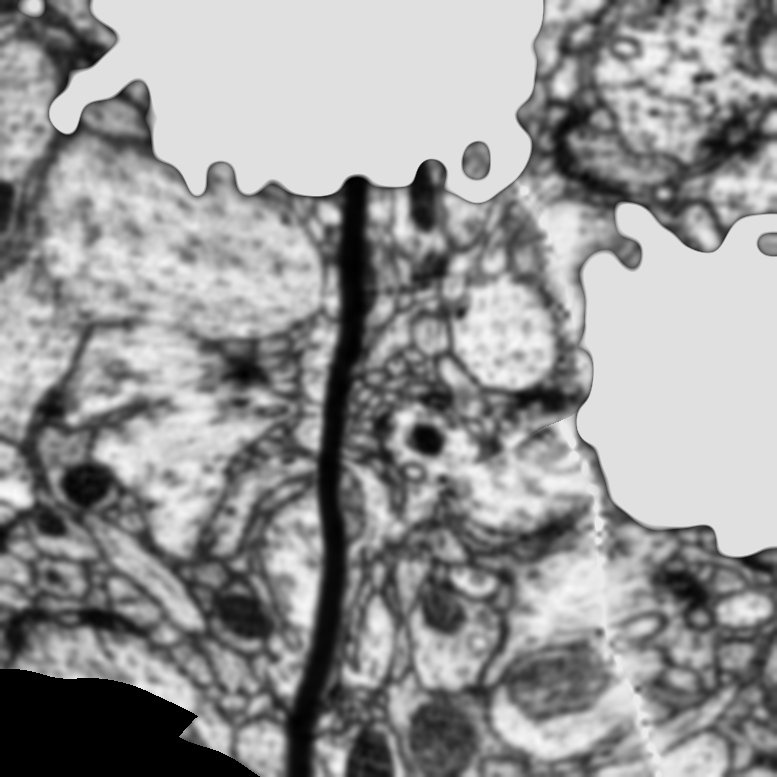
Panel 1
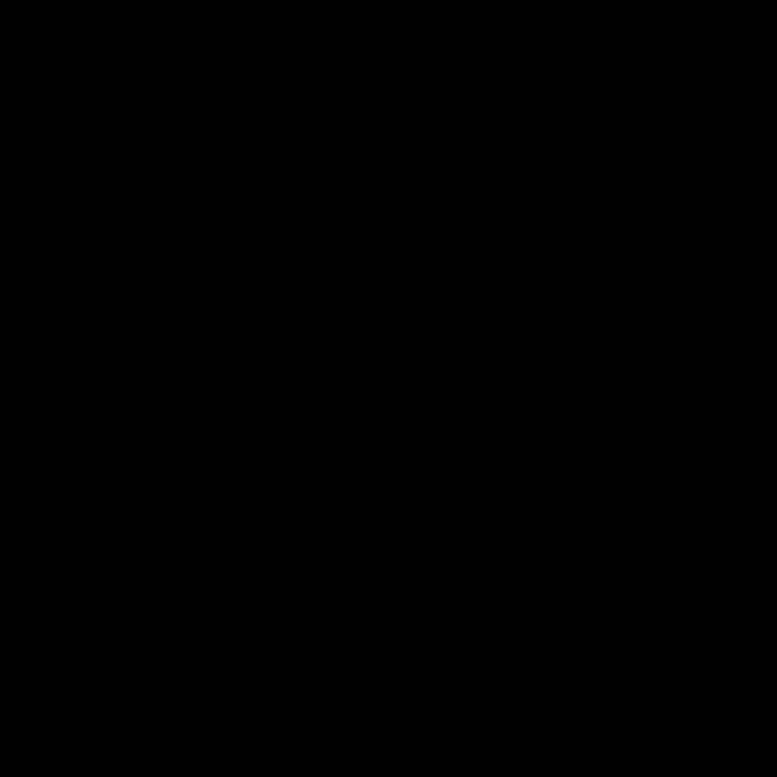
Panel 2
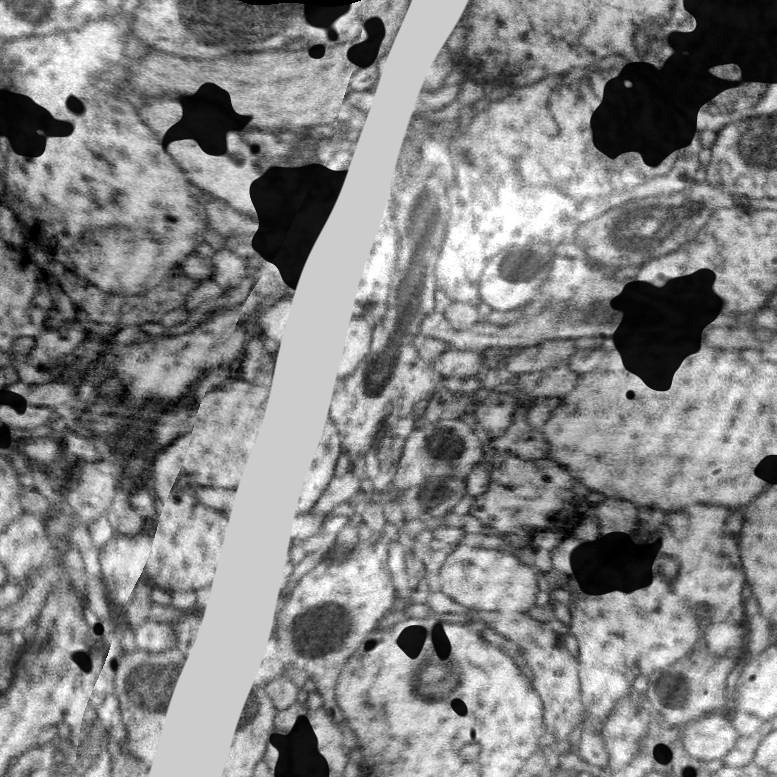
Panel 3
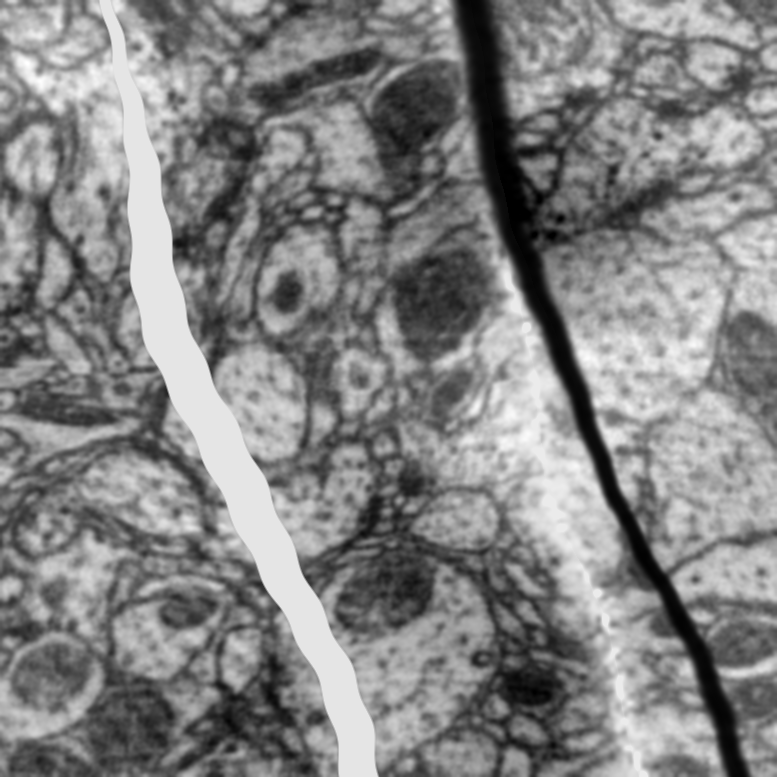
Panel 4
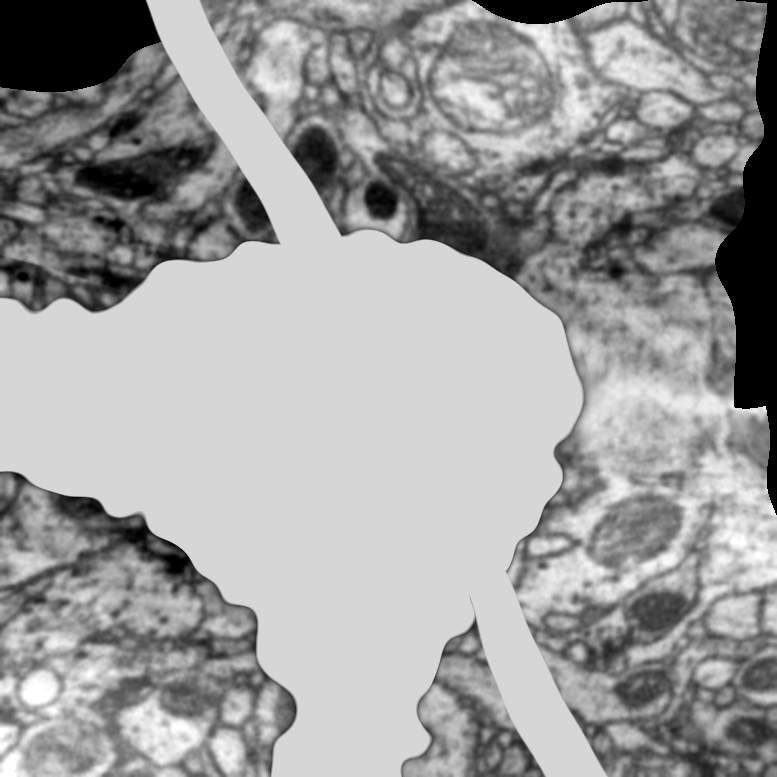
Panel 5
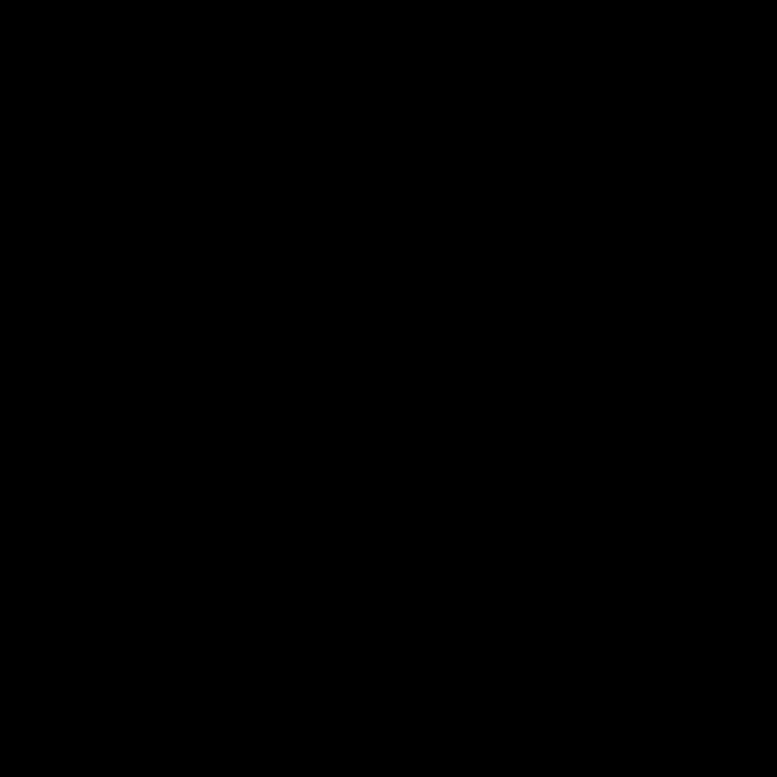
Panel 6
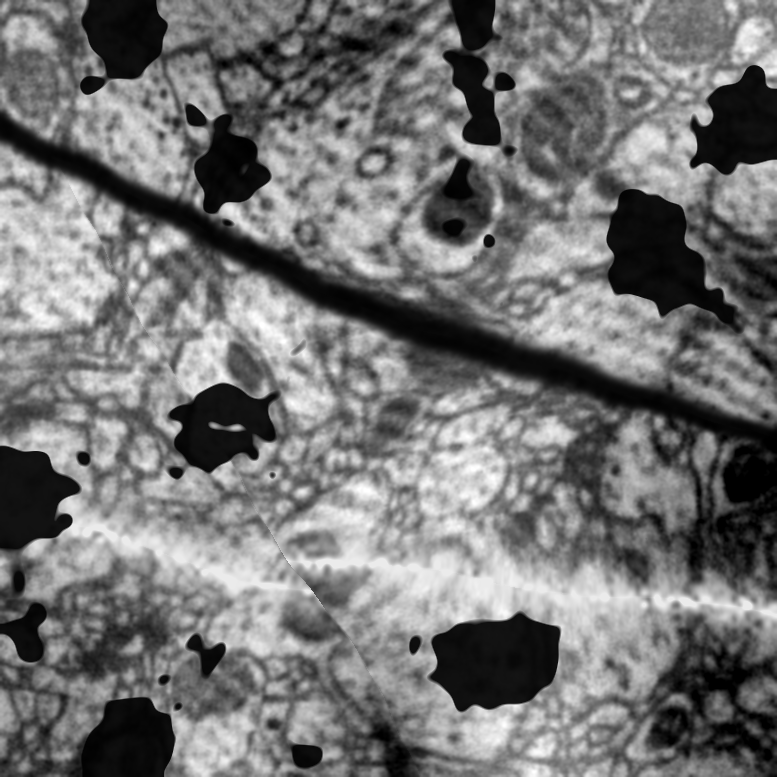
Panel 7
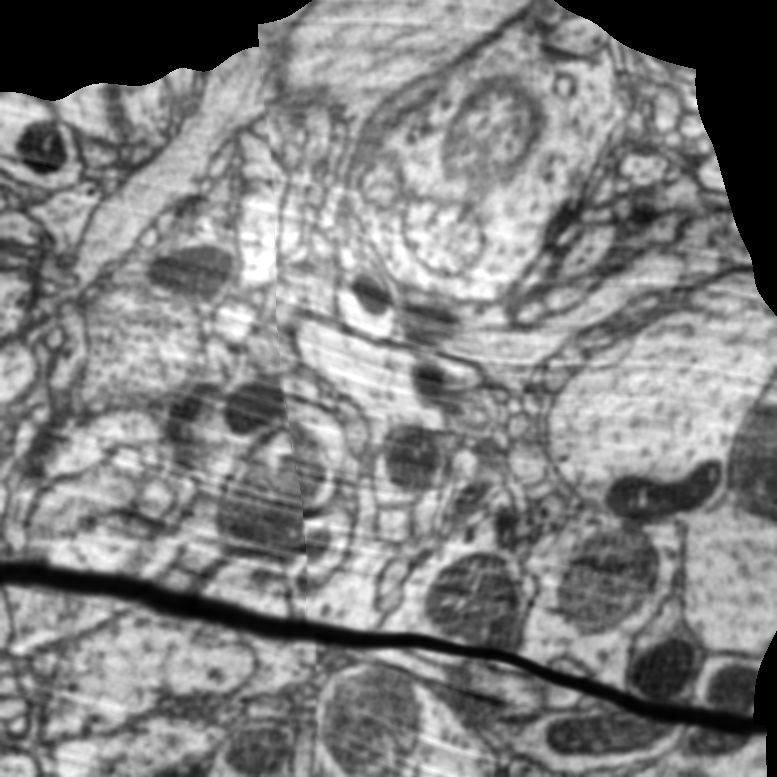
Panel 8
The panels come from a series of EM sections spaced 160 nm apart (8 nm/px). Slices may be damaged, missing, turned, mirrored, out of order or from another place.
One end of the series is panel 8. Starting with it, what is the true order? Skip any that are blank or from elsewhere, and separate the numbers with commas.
8, 5, 4, 1, 3, 7

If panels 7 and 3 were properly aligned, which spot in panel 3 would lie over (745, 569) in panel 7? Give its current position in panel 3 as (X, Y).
(773, 708)

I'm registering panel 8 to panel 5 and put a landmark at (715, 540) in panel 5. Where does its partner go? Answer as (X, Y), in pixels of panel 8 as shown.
(688, 594)

